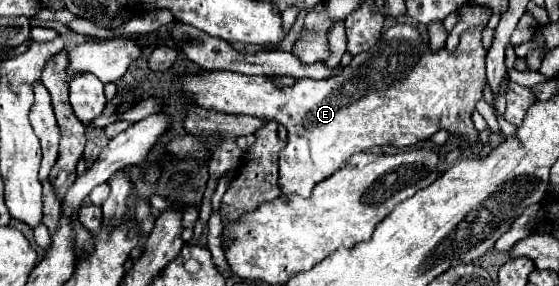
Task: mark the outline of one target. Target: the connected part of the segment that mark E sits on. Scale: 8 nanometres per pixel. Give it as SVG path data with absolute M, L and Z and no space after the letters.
M397 23L381 35L377 45L355 55L341 73L323 81L297 79L293 87L285 89L275 87L269 77L249 77L233 71L199 71L193 75L181 75L173 81L173 85L193 103L205 109L215 109L231 115L261 115L285 125L289 131L289 143L279 155L281 195L297 193L301 197L309 197L313 187L331 177L337 169L345 167L351 155L377 145L395 143L397 149L409 147L417 141L429 139L439 129L447 129L455 139L463 139L469 145L475 145L479 141L479 131L473 127L471 115L477 101L483 97L487 55L481 43L481 31L481 25L467 29L461 35L455 51L447 51L445 47L431 51L429 37L423 31L409 23Z

